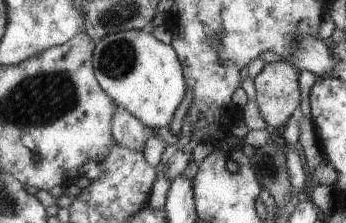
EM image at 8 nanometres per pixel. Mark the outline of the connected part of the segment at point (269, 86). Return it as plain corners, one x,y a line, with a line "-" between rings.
287,60
270,62
254,79
256,98
268,126
284,125
300,105
298,69

